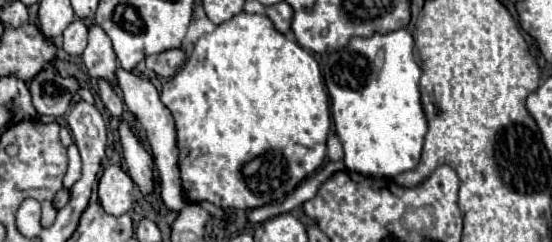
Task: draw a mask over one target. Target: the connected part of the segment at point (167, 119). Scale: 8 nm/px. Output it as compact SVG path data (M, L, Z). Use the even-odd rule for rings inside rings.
M117 67L115 71L117 75L117 83L123 91L123 101L125 105L131 109L131 113L139 119L139 123L143 125L149 145L151 145L151 153L155 159L155 165L159 169L159 177L161 177L161 199L167 205L167 209L171 211L181 211L187 203L185 203L185 195L181 189L181 179L179 179L179 157L177 157L177 141L175 141L175 123L171 117L171 111L161 103L159 99L159 91L157 87L151 83L151 79L135 73L135 71L125 71L121 67Z

